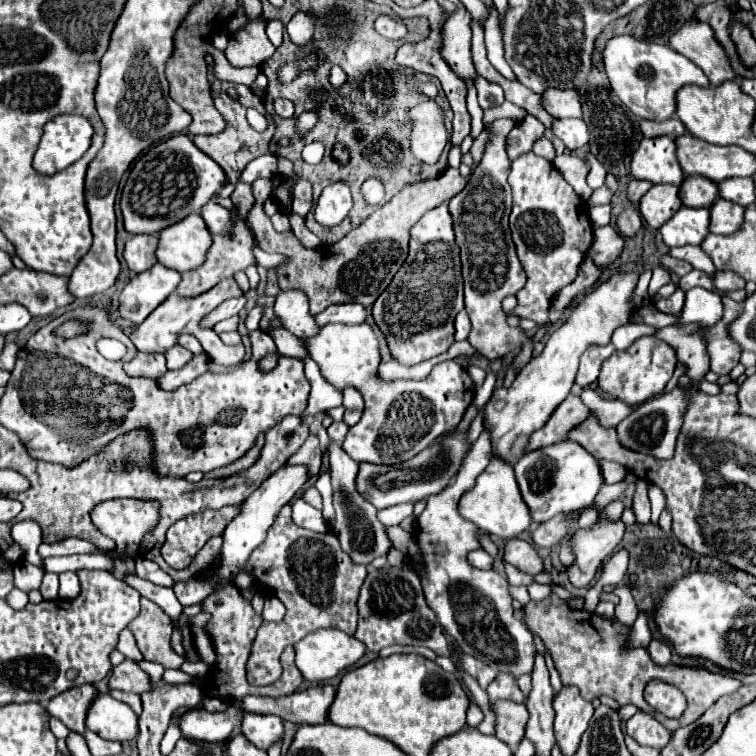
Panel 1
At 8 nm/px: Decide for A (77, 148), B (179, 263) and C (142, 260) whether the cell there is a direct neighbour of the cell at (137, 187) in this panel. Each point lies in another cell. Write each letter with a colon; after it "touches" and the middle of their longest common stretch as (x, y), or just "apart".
A: apart
B: touches (177, 221)
C: touches (144, 233)

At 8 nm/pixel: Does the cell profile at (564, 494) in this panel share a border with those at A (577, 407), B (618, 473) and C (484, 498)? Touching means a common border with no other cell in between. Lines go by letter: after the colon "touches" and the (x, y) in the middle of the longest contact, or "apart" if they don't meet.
A: touches (546, 446)
B: touches (600, 471)
C: touches (521, 493)

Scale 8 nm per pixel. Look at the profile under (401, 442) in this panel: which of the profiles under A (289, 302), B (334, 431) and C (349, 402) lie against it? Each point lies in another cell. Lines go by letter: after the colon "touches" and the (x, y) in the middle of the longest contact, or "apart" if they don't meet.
A: touches (313, 335)
B: touches (345, 435)
C: touches (363, 403)

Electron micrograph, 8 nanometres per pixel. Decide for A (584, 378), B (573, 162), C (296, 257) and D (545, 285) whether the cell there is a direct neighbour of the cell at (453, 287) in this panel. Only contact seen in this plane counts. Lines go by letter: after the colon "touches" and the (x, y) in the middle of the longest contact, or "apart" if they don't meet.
A: apart
B: apart
C: touches (408, 251)
D: apart

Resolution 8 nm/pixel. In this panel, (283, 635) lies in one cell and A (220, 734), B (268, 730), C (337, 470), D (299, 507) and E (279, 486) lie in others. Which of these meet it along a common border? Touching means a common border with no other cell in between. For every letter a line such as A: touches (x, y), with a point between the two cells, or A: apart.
A: apart
B: apart
C: touches (346, 552)
D: touches (304, 526)
E: touches (264, 538)

